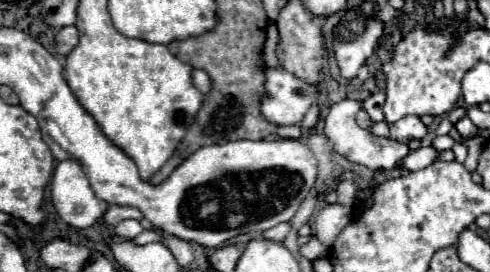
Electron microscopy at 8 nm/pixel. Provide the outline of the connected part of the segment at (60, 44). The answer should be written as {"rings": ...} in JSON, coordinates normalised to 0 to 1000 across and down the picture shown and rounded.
{"rings":[[[127,99],[114,121],[114,195],[122,210],[135,210],[155,165],[159,165],[159,107],[155,99]]]}

